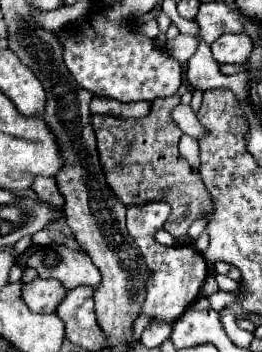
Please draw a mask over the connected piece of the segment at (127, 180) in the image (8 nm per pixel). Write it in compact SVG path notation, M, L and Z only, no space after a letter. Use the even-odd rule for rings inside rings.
M169 96L153 102L153 122L143 124L143 120L117 118L111 114L93 114L91 126L97 136L99 160L107 178L107 184L115 196L125 206L135 206L135 202L163 200L171 206L165 230L175 238L187 234L191 222L201 216L201 212L211 212L211 198L199 174L193 172L189 162L179 154L177 142L181 138L179 126L171 120L171 110L179 104L179 96Z

